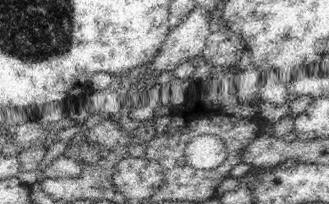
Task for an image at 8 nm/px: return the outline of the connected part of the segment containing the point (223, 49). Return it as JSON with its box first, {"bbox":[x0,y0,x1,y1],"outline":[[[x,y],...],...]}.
{"bbox":[202,27,240,67],"outline":[[[215,27],[209,35],[206,49],[202,52],[206,63],[212,67],[232,67],[238,64],[240,41],[227,32],[220,32]]]}

